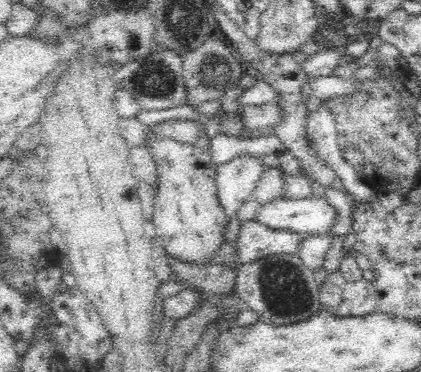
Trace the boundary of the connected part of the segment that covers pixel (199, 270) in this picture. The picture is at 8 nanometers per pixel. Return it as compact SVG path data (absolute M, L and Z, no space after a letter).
M168 256L168 264L171 272L187 280L190 287L213 295L229 294L236 286L235 268L231 268L226 262L199 265Z

